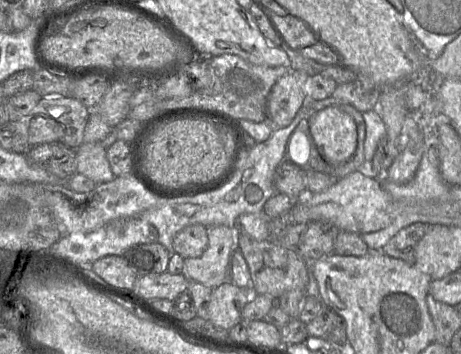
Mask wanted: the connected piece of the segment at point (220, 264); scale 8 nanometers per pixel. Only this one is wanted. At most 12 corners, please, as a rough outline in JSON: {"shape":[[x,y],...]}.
{"shape":[[207,228],[208,246],[184,274],[209,288],[228,280],[233,228]]}

